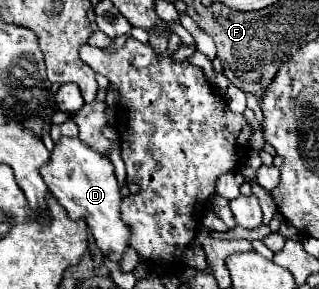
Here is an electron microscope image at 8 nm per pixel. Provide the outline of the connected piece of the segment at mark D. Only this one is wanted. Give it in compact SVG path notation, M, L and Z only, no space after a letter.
M61 136L61 140L55 144L55 150L51 154L49 164L41 168L41 176L45 184L49 186L51 194L59 200L59 204L69 212L69 216L85 218L99 250L109 258L119 262L129 248L129 240L133 236L133 230L127 222L121 218L121 188L113 174L113 164L107 156L101 156L99 152L85 146L79 138L67 138Z

